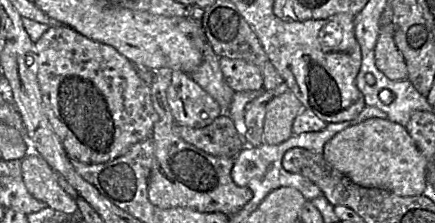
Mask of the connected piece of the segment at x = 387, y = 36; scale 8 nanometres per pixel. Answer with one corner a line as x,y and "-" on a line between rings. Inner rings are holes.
393,24
380,26
375,47
375,64
390,80
403,81
408,79
405,59
394,41

